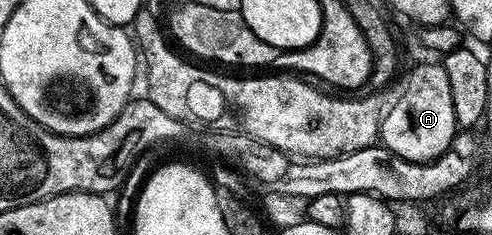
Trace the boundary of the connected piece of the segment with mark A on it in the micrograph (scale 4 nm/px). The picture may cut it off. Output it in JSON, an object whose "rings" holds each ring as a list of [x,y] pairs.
{"rings":[[[442,62],[423,63],[415,67],[407,76],[404,74],[403,92],[394,96],[390,107],[383,113],[383,122],[379,124],[379,139],[382,146],[388,147],[395,155],[405,157],[409,161],[428,163],[431,159],[441,157],[445,149],[453,141],[457,133],[455,114],[453,113],[453,93],[449,93],[449,77],[445,77],[445,69]]]}

